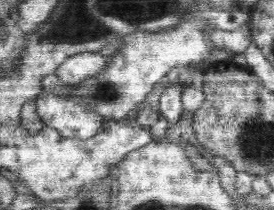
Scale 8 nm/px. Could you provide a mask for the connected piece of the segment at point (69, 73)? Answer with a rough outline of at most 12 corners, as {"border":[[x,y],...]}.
{"border":[[107,52],[69,56],[54,73],[67,85],[92,80]]}

